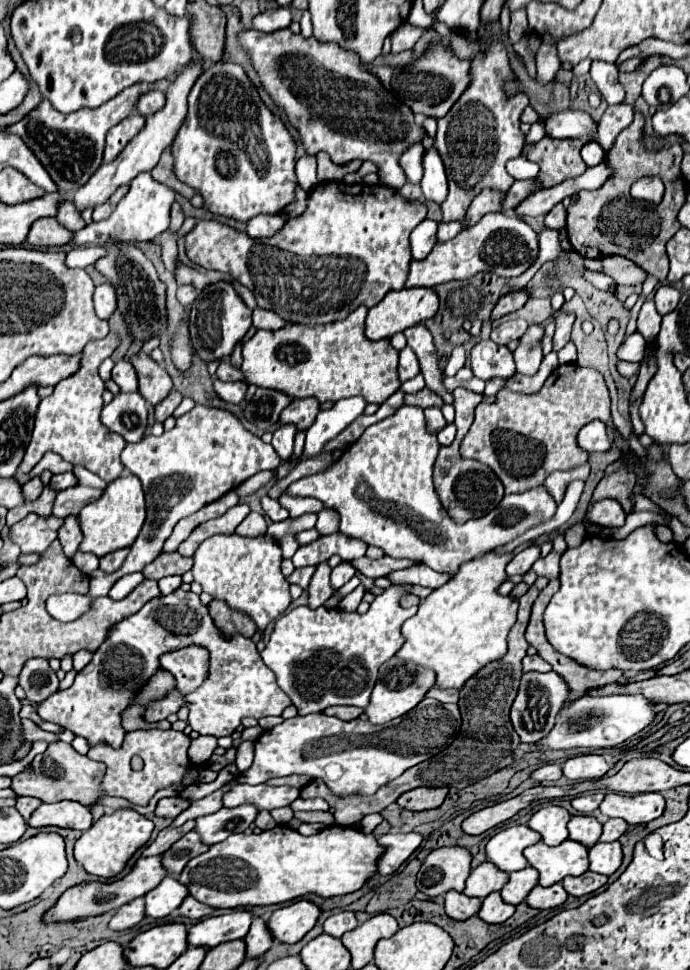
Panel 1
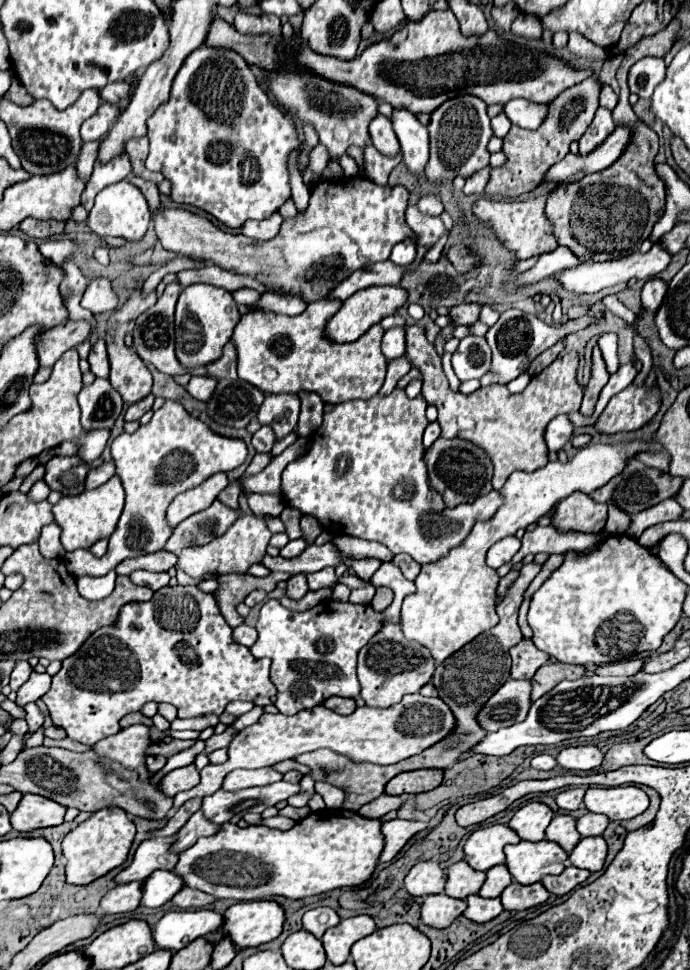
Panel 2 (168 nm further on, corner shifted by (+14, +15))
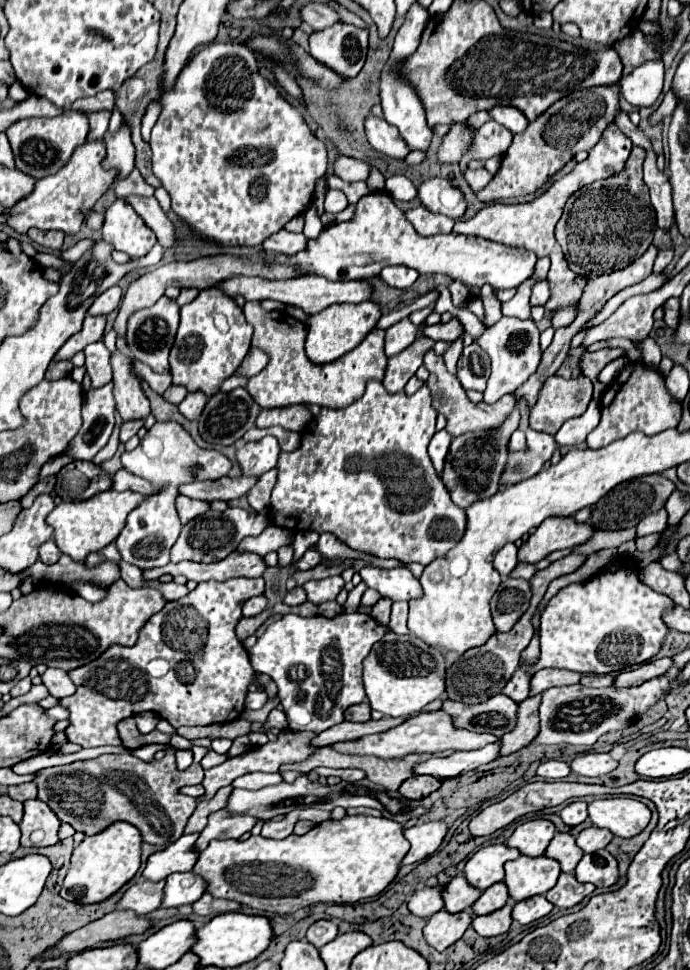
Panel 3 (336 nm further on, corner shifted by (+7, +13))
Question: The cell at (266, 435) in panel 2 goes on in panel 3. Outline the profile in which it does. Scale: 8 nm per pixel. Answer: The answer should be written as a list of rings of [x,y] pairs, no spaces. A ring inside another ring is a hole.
[[[265,436],[257,442],[243,442],[237,448],[237,462],[243,476],[263,476],[271,468],[277,466],[279,458],[279,444],[277,438]]]

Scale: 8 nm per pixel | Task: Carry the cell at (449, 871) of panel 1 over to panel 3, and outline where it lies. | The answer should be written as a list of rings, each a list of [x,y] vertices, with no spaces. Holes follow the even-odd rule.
[[[421,888],[413,894],[413,898],[407,904],[409,912],[417,918],[431,918],[435,912],[439,912],[443,908],[443,900],[441,900],[441,888]]]

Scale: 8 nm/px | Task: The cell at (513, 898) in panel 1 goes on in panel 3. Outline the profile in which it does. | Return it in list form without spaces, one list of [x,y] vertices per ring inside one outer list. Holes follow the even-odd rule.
[[[497,882],[495,886],[491,886],[489,890],[485,890],[479,900],[471,906],[473,916],[487,916],[499,908],[503,908],[507,904],[509,896],[507,896],[507,886],[503,882]]]

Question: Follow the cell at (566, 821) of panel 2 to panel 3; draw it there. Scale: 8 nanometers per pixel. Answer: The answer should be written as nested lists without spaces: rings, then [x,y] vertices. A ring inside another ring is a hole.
[[[557,832],[545,854],[547,854],[547,858],[555,858],[559,862],[561,872],[573,872],[577,862],[583,856],[583,850],[579,850],[579,846],[575,844],[575,838],[571,834]]]

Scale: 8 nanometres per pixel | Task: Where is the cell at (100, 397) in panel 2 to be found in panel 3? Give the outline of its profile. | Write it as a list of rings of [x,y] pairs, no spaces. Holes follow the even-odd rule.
[[[113,382],[91,390],[83,400],[83,426],[69,442],[67,454],[77,460],[93,460],[93,456],[107,444],[115,426]]]

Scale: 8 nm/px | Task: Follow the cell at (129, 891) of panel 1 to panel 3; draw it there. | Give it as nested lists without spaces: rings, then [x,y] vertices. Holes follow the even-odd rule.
[[[199,834],[181,836],[177,842],[173,842],[165,850],[151,854],[143,870],[143,878],[157,882],[175,872],[189,872],[199,858],[199,852],[195,850],[197,836]]]

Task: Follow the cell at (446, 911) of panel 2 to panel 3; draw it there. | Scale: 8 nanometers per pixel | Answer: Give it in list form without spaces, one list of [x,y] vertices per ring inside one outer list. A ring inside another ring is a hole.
[[[441,910],[427,920],[427,926],[423,928],[423,936],[429,946],[433,946],[437,952],[443,952],[463,936],[469,924],[471,924],[469,912],[449,914],[447,910]]]

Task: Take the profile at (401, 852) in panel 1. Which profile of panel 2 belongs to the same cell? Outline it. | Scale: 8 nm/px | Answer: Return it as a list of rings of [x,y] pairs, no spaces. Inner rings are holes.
[[[388,820],[382,822],[382,834],[384,834],[384,850],[380,854],[380,862],[388,864],[402,848],[404,844],[420,830],[426,828],[426,822],[412,822],[412,820]]]

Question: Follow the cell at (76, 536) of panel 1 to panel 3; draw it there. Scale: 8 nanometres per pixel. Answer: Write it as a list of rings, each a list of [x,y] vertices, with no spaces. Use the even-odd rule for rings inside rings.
[[[53,540],[45,542],[45,544],[39,548],[39,560],[45,562],[45,564],[55,564],[55,562],[59,560],[59,556],[61,556],[61,552],[57,550],[57,546],[55,546]]]

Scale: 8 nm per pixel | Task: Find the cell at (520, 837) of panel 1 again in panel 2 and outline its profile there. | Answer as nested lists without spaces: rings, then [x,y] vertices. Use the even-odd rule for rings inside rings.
[[[490,824],[470,834],[464,844],[464,860],[474,868],[486,872],[504,862],[504,846],[520,842],[520,836],[506,824]]]

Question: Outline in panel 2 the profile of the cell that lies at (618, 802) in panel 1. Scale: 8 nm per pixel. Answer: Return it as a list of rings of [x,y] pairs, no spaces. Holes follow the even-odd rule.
[[[590,786],[584,796],[584,804],[590,812],[606,814],[610,820],[628,820],[642,814],[650,800],[640,786],[616,786],[600,788]]]

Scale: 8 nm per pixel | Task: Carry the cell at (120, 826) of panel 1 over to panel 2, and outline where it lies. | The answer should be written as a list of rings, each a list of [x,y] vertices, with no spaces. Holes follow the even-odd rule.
[[[112,806],[112,808],[102,808],[96,814],[92,814],[88,820],[72,828],[62,840],[62,850],[68,860],[66,880],[70,884],[90,884],[92,880],[120,866],[128,856],[134,834],[136,834],[136,826],[122,808]]]

